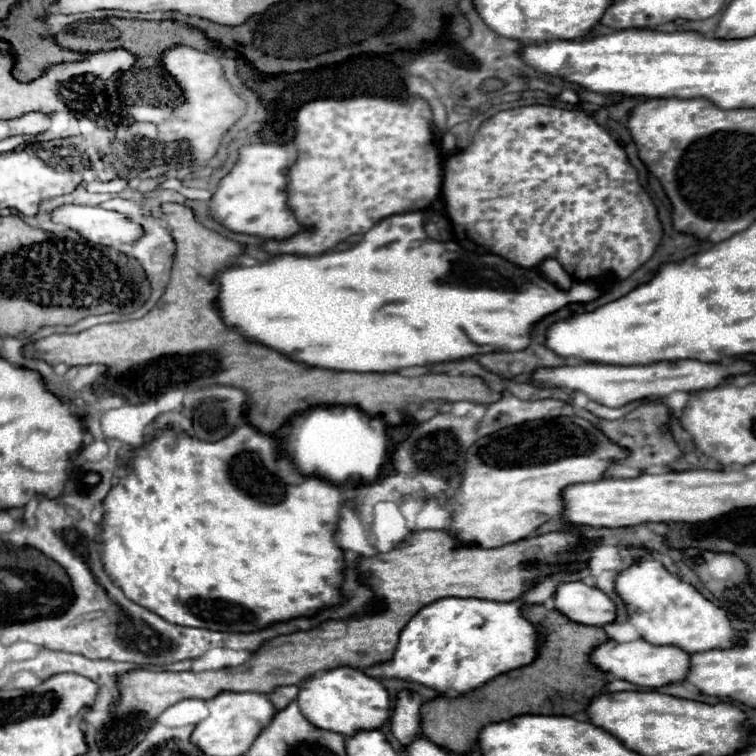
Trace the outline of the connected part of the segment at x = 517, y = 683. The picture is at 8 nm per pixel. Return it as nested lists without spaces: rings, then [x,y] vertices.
[[[541,605],[527,607],[525,617],[531,619],[531,623],[537,625],[541,633],[547,631],[545,645],[541,647],[537,659],[527,667],[495,677],[487,685],[457,699],[441,697],[427,701],[421,707],[423,737],[427,737],[443,749],[449,749],[457,755],[465,755],[477,745],[479,731],[489,723],[507,721],[517,715],[563,713],[571,717],[587,709],[587,705],[601,693],[601,687],[605,687],[607,673],[599,671],[591,663],[591,651],[609,641],[607,633],[601,627],[575,623],[569,617],[563,617],[563,613],[549,611]]]

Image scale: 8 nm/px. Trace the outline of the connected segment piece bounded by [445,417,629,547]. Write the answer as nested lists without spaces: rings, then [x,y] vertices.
[[[581,417],[539,419],[501,429],[469,449],[457,501],[447,499],[445,503],[455,511],[455,523],[449,531],[459,541],[481,547],[517,543],[563,513],[563,489],[567,485],[605,479],[605,469],[627,455],[629,449],[615,445]]]

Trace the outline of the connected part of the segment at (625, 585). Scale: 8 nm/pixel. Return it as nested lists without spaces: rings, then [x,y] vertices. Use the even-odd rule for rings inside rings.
[[[643,557],[639,563],[633,563],[623,571],[623,575],[617,579],[617,593],[627,603],[629,623],[635,625],[641,637],[653,645],[677,645],[687,653],[701,653],[703,649],[723,649],[723,645],[731,645],[731,637],[735,637],[735,633],[745,633],[733,629],[729,615],[721,607],[707,601],[695,587],[677,579],[675,575],[665,571],[661,563],[649,557]]]

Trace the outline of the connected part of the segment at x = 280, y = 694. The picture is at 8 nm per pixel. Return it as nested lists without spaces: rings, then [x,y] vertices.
[[[303,685],[279,687],[279,689],[275,689],[275,691],[269,695],[269,699],[273,701],[273,705],[275,705],[277,709],[285,709],[285,707],[287,707],[291,701],[295,701],[295,699],[297,699],[299,689],[303,689]]]

